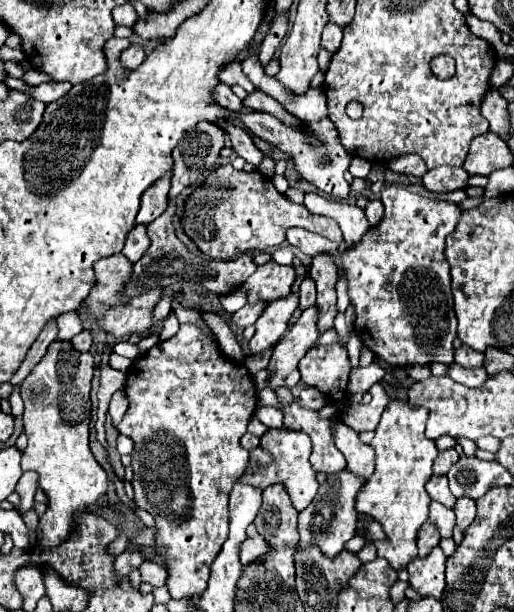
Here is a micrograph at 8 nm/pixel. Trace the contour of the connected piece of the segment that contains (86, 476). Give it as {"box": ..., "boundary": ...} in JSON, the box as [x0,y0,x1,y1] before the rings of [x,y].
{"box":[21,341,107,549],"boundary":[[[53,341],[47,347],[45,357],[33,367],[33,371],[21,383],[21,397],[25,403],[23,423],[29,437],[29,445],[23,453],[21,467],[23,471],[37,471],[41,475],[41,489],[45,491],[49,503],[47,513],[41,517],[37,527],[37,545],[43,549],[59,547],[67,535],[75,529],[79,515],[87,513],[89,507],[95,507],[107,493],[107,473],[97,463],[89,449],[89,421],[91,421],[91,379],[93,379],[93,357],[91,353],[81,353],[71,347],[69,341]]]}

